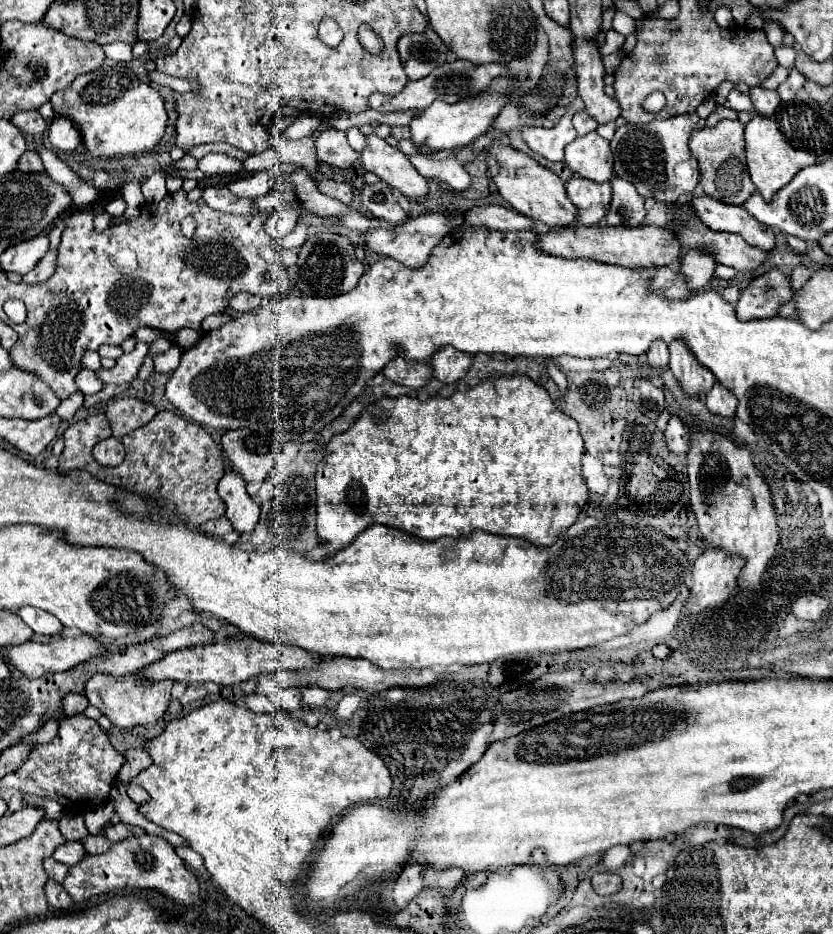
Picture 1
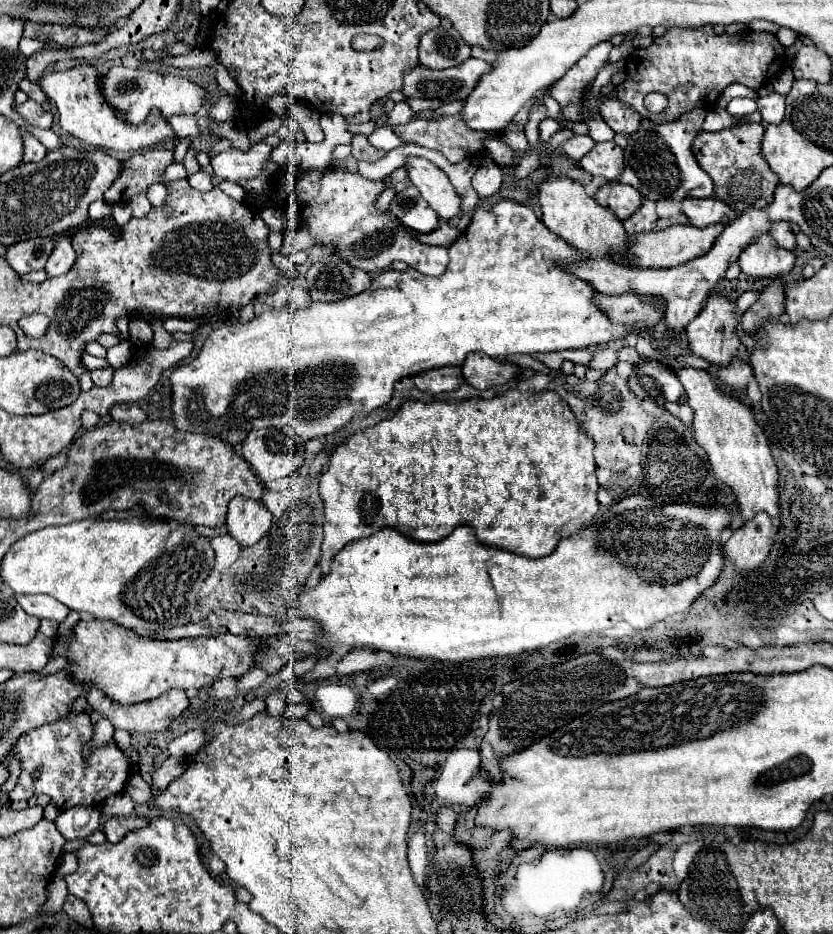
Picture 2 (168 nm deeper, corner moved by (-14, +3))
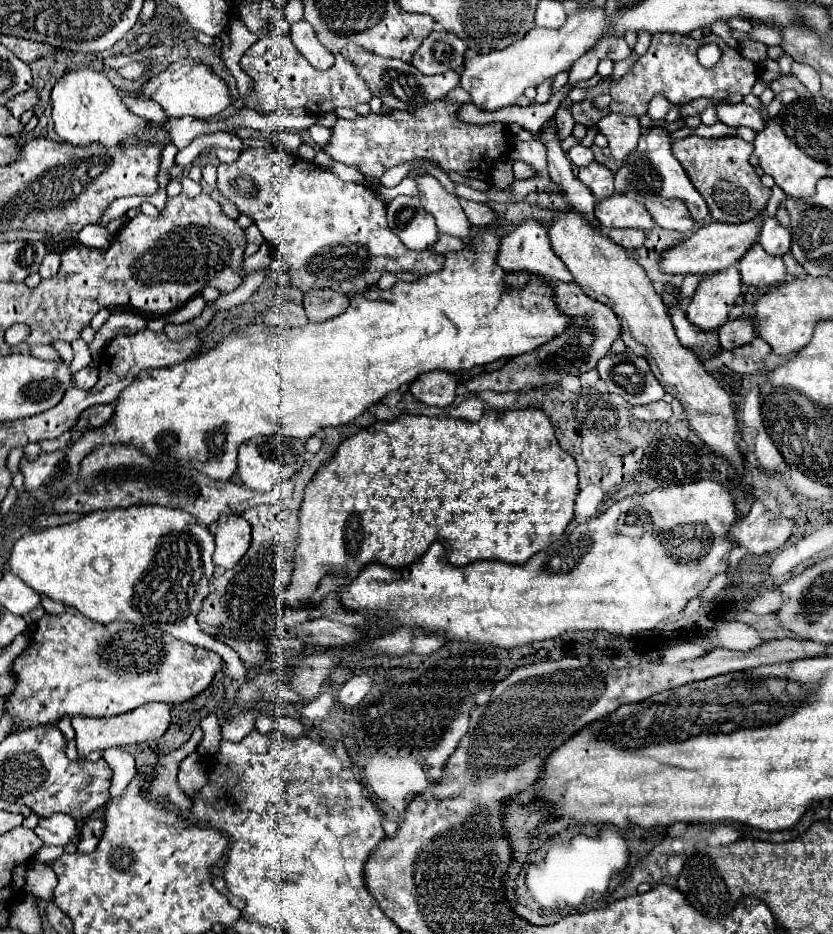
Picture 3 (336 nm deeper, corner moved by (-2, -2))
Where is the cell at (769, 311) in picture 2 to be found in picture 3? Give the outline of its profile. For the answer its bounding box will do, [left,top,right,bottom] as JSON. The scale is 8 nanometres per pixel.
[717,317,757,349]

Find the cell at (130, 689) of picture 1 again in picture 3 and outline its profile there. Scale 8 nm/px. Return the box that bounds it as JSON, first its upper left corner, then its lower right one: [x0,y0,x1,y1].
[71,703,171,757]

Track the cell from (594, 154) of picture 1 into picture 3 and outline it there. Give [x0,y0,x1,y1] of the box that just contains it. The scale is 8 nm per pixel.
[579,163,615,201]

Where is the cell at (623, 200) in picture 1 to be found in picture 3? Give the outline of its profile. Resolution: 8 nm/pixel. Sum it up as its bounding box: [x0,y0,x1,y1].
[607,229,645,251]

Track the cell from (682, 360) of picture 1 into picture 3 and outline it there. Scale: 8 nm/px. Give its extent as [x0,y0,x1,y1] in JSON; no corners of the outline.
[687,265,743,331]

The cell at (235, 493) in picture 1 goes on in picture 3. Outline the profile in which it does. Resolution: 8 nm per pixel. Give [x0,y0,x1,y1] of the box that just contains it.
[213,515,251,569]

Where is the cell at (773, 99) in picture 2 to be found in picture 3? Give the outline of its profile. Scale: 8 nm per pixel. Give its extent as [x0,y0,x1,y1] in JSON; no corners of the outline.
[717,103,765,133]

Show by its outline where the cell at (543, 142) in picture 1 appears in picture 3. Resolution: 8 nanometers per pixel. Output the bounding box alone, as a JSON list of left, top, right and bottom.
[567,145,595,167]

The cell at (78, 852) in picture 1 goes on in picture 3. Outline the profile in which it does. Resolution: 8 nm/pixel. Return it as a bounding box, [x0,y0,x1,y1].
[25,863,57,901]

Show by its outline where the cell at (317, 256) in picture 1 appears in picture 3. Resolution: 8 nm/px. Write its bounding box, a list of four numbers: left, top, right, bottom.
[303,289,349,323]

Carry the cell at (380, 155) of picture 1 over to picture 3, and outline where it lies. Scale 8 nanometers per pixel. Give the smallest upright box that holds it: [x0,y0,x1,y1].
[415,175,473,239]

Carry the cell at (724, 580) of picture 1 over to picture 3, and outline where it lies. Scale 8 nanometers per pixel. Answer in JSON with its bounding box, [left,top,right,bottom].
[729,501,793,555]

